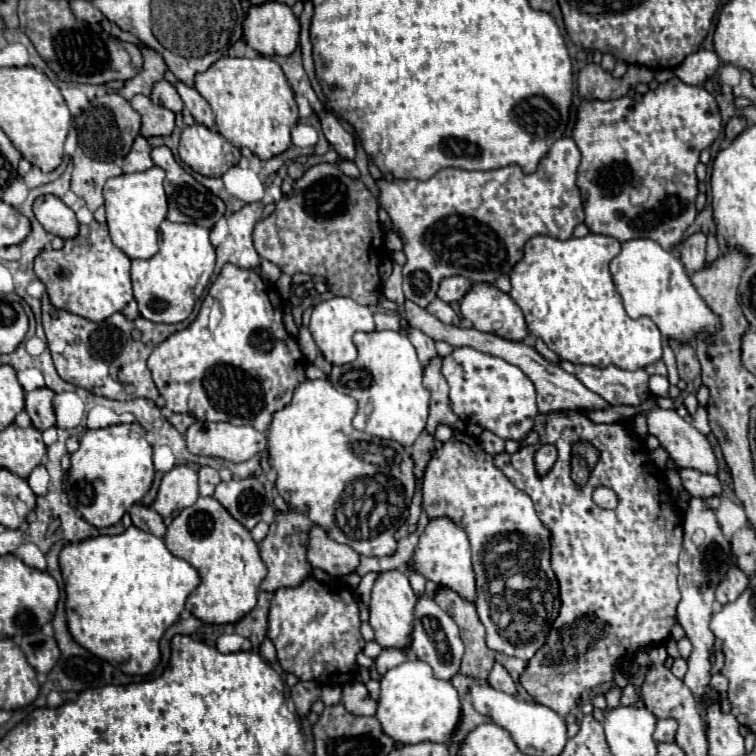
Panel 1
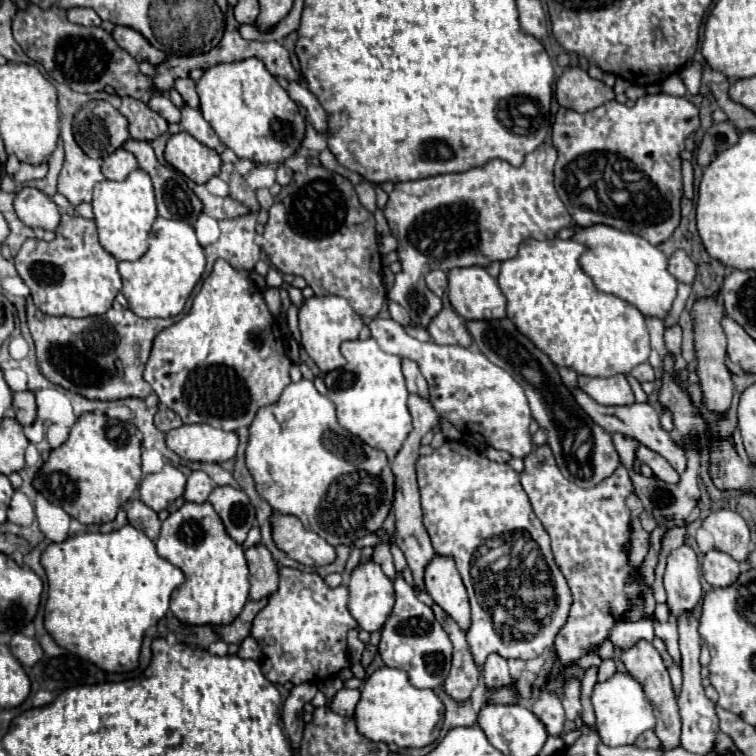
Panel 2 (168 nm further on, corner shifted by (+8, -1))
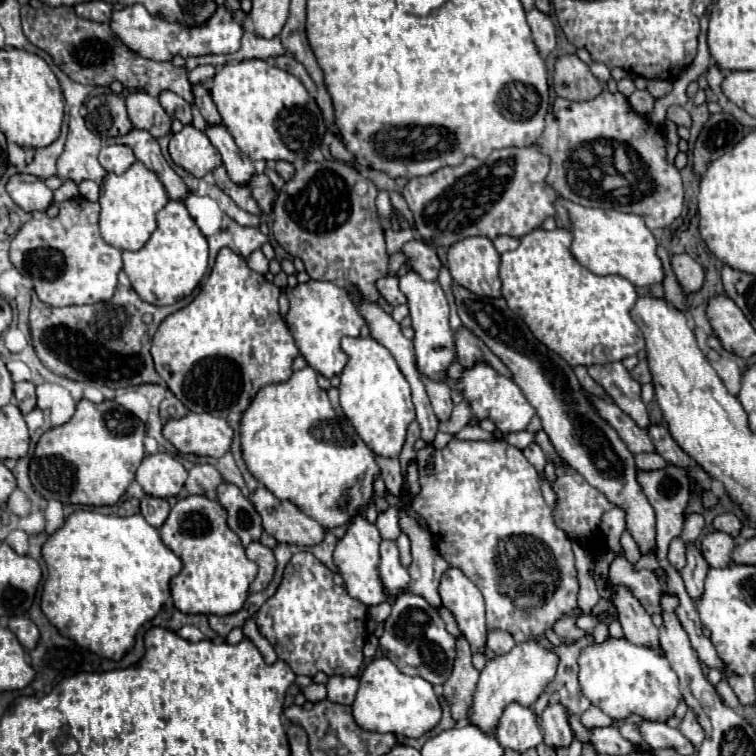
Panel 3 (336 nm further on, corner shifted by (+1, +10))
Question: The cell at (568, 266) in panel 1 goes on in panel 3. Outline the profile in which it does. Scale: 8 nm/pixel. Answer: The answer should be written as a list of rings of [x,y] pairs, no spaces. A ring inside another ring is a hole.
[[[534,229],[520,239],[518,249],[502,253],[500,281],[502,297],[508,307],[518,313],[530,327],[534,337],[548,349],[558,353],[568,365],[606,365],[612,361],[622,361],[628,355],[636,355],[644,349],[644,337],[638,325],[630,317],[630,309],[636,303],[636,287],[620,275],[596,275],[584,269],[570,253],[572,233],[566,229]]]

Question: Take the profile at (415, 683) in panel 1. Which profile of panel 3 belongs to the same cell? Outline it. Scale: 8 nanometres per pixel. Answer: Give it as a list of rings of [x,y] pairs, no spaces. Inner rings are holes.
[[[382,657],[370,661],[364,667],[356,701],[352,703],[352,713],[362,729],[404,737],[420,737],[438,725],[442,709],[428,681],[424,681],[422,677],[408,677],[400,673],[390,659]]]

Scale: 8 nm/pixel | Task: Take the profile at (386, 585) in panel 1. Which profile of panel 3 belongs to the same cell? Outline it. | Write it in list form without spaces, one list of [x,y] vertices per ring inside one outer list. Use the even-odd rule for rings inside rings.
[[[356,515],[356,517],[352,517],[352,521],[348,521],[346,533],[344,533],[344,537],[338,539],[336,549],[334,549],[334,563],[338,567],[338,573],[344,579],[346,591],[354,599],[362,601],[364,605],[378,605],[380,601],[384,601],[384,587],[382,587],[382,581],[378,575],[380,541],[382,541],[382,537],[380,537],[376,525],[370,523],[364,515]]]

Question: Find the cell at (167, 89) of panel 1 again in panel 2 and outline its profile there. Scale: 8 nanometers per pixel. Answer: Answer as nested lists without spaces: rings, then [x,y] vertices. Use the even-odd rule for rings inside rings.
[[[153,94],[149,100],[149,108],[159,112],[167,122],[179,122],[181,120],[179,108],[171,102],[171,98],[167,94]]]

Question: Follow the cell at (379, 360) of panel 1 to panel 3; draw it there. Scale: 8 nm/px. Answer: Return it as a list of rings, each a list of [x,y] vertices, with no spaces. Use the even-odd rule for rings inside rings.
[[[344,337],[342,351],[348,355],[348,363],[340,375],[340,407],[354,425],[358,437],[380,457],[398,457],[406,439],[406,429],[414,421],[414,405],[410,397],[410,385],[398,369],[394,357],[386,347],[376,343],[372,337]]]

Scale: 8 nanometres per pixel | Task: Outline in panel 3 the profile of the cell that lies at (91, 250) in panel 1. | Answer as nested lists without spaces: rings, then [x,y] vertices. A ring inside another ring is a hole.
[[[74,197],[60,203],[58,217],[40,217],[30,219],[22,225],[18,235],[12,239],[10,245],[10,261],[22,273],[34,281],[36,295],[40,301],[52,307],[66,307],[66,305],[86,305],[98,301],[110,301],[118,283],[118,271],[122,269],[122,251],[108,245],[98,231],[98,213],[100,205],[92,203],[84,197]]]

